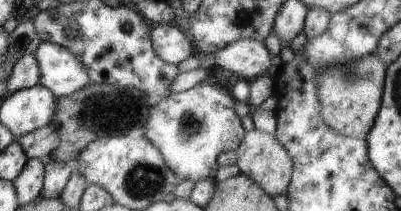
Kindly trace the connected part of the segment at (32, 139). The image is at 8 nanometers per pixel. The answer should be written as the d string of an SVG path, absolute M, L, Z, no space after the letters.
M52 123L18 138L28 159L43 161L49 160L50 153L57 148L59 140L57 130L54 130Z

